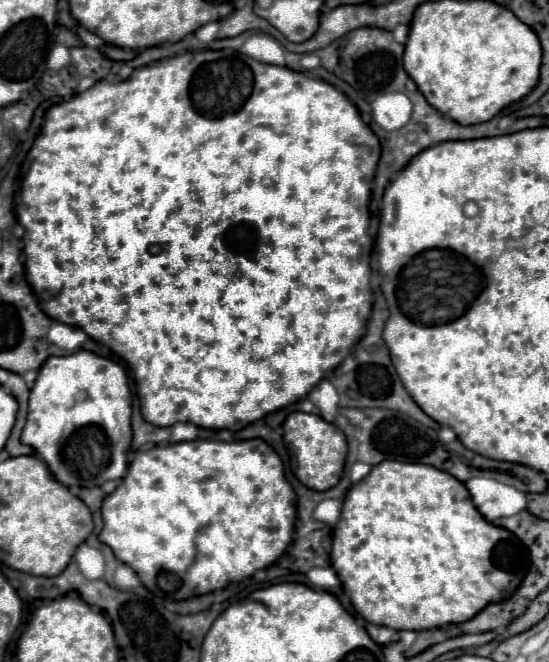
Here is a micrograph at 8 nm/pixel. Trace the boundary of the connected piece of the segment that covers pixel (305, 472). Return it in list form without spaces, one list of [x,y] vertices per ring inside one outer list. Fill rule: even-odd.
[[[293,412],[283,422],[283,440],[287,448],[293,452],[297,470],[295,476],[311,490],[329,490],[333,488],[343,472],[345,456],[347,456],[347,440],[345,434],[331,422],[325,422],[317,414],[305,414],[305,412]]]

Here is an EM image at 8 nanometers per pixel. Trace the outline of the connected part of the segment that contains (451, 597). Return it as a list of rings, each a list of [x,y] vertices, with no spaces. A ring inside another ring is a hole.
[[[385,460],[373,466],[367,478],[349,488],[341,520],[333,530],[331,566],[351,596],[353,608],[367,622],[393,630],[429,630],[465,622],[487,604],[509,598],[529,568],[529,558],[523,558],[523,546],[515,538],[515,572],[509,572],[513,566],[511,548],[513,534],[493,526],[477,512],[463,482],[433,466]],[[511,576],[515,576],[515,582],[509,582]]]

